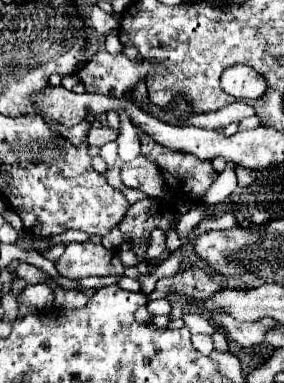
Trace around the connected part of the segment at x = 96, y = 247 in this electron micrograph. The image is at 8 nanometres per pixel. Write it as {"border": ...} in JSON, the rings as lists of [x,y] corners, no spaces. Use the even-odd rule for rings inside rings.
{"border":[[[69,244],[63,256],[55,262],[61,276],[79,280],[85,276],[123,276],[125,268],[117,250],[107,250],[103,244]]]}

